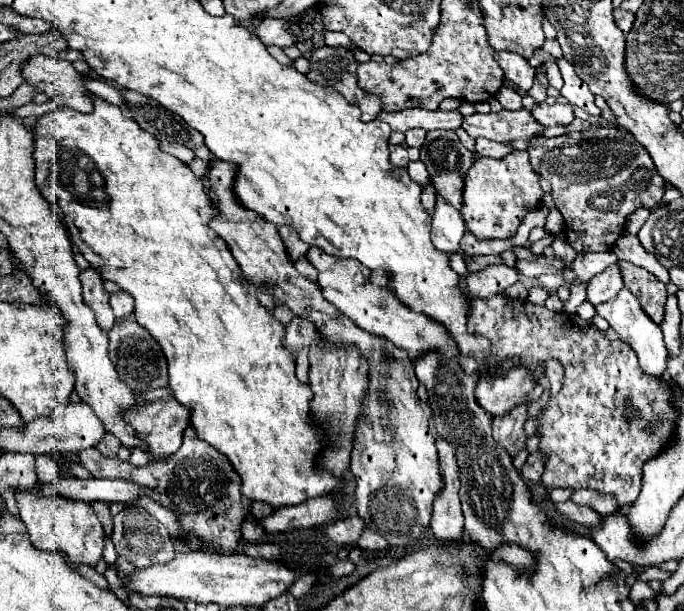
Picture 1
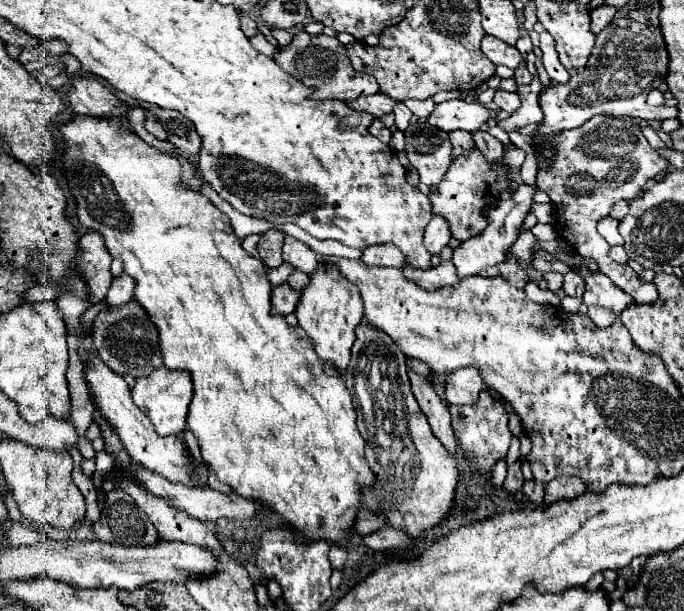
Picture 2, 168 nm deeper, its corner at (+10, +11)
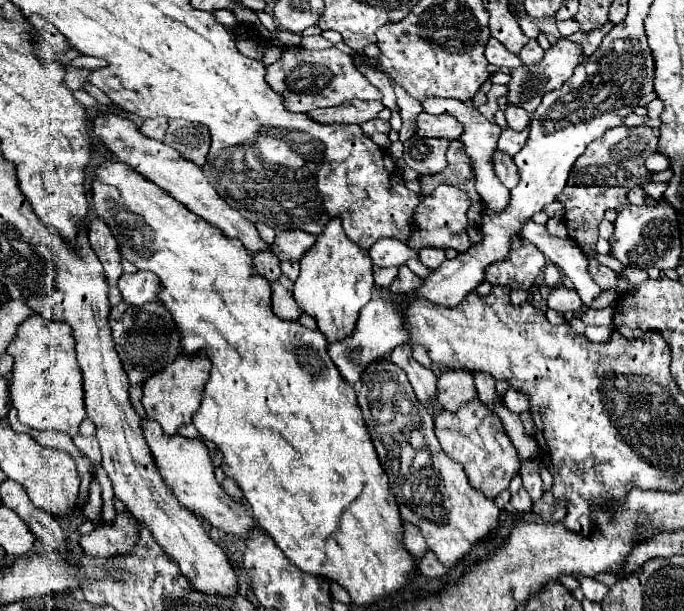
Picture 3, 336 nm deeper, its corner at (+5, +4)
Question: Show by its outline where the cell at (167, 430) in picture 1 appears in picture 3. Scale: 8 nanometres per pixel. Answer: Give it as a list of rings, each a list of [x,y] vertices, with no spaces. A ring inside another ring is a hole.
[[[179,354],[177,360],[169,364],[169,368],[165,368],[165,372],[157,372],[157,376],[145,380],[141,402],[147,416],[159,422],[165,434],[175,434],[177,428],[181,424],[189,424],[191,416],[197,412],[201,404],[201,392],[209,380],[209,372],[211,372],[211,362],[201,354],[195,356]]]

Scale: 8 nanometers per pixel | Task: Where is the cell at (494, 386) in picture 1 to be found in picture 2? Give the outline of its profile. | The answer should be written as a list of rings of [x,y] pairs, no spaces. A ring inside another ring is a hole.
[[[460,369],[446,375],[446,399],[454,405],[472,405],[478,401],[480,393],[486,389],[486,383],[480,371],[474,369]]]

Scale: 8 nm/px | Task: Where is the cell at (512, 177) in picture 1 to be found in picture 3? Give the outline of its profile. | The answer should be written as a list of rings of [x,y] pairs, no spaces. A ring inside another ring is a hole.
[[[437,186],[429,196],[425,196],[419,206],[413,212],[413,232],[407,240],[407,246],[413,250],[421,248],[455,248],[457,252],[465,252],[469,244],[467,236],[467,208],[469,208],[469,198],[465,198],[465,192],[453,186]]]

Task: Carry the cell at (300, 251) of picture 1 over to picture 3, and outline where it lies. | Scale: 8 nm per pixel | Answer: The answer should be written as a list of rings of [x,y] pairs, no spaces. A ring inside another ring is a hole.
[[[265,250],[265,252],[255,252],[255,254],[253,254],[253,266],[255,266],[255,274],[267,278],[269,282],[277,280],[277,276],[281,274],[279,260],[277,260],[277,256],[273,256],[273,252],[269,252],[269,250]]]

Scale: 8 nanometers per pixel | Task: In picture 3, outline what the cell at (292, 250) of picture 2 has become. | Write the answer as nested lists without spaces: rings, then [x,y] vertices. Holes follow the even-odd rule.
[[[283,230],[275,236],[275,242],[271,244],[273,254],[279,260],[301,260],[301,256],[311,248],[315,242],[315,236],[303,230]]]

